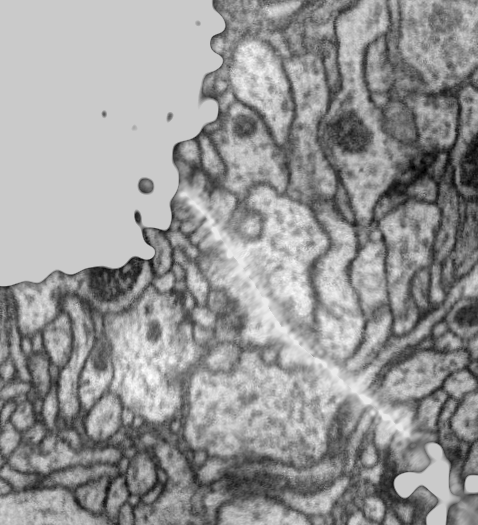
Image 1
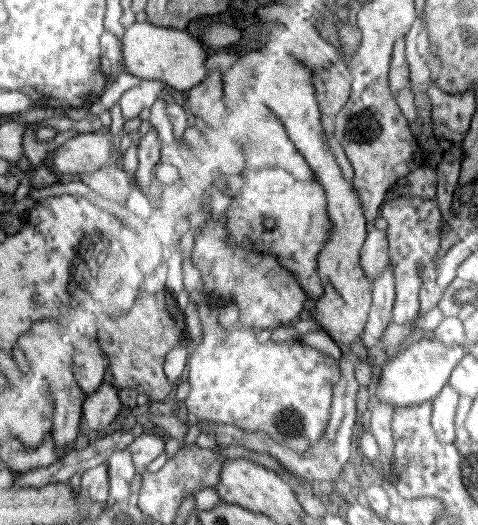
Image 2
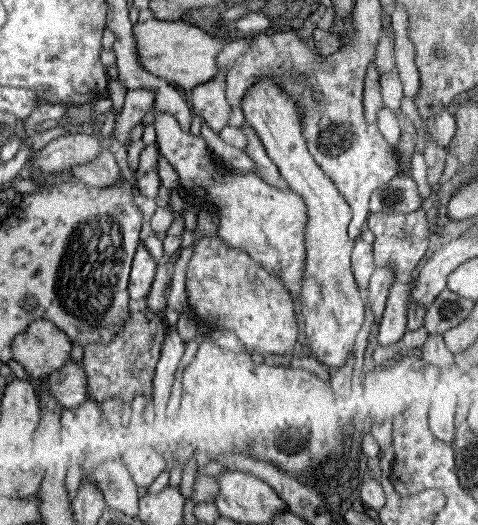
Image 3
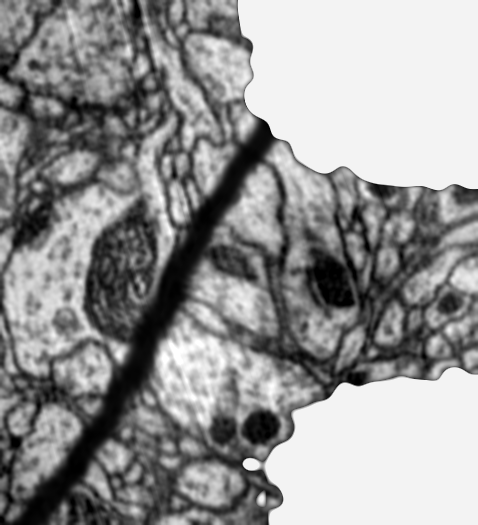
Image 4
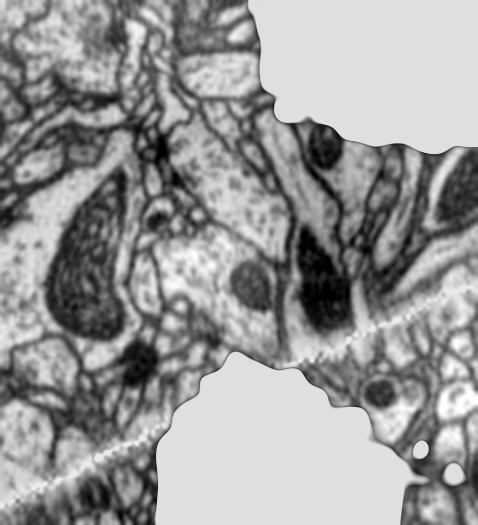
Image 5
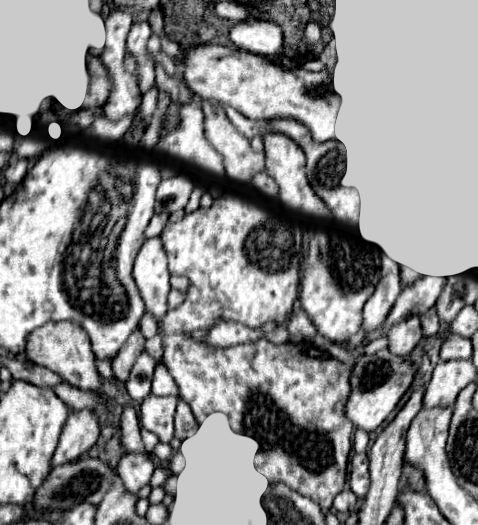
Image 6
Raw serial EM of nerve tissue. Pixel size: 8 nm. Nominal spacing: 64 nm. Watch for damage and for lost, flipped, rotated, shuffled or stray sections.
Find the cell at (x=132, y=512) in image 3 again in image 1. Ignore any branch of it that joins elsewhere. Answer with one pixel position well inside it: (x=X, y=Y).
(x=118, y=493)

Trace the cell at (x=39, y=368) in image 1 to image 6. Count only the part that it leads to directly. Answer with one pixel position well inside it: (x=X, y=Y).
(x=17, y=452)

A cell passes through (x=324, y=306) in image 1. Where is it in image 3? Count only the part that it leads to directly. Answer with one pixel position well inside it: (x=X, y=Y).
(x=270, y=112)

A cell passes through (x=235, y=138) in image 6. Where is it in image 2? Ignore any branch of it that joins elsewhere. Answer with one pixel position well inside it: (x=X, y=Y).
(x=205, y=98)

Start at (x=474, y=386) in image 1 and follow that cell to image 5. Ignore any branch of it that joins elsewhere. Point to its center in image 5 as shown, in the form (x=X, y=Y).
(x=456, y=401)

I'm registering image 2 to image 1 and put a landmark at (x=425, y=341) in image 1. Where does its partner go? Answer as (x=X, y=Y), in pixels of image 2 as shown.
(x=428, y=322)

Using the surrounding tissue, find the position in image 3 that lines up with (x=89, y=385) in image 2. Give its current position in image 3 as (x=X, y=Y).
(x=69, y=398)

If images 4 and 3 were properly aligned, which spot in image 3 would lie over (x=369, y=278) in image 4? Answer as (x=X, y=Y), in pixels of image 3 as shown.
(x=371, y=281)

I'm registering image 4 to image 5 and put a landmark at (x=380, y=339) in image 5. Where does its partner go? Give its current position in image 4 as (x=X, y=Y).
(x=371, y=334)

